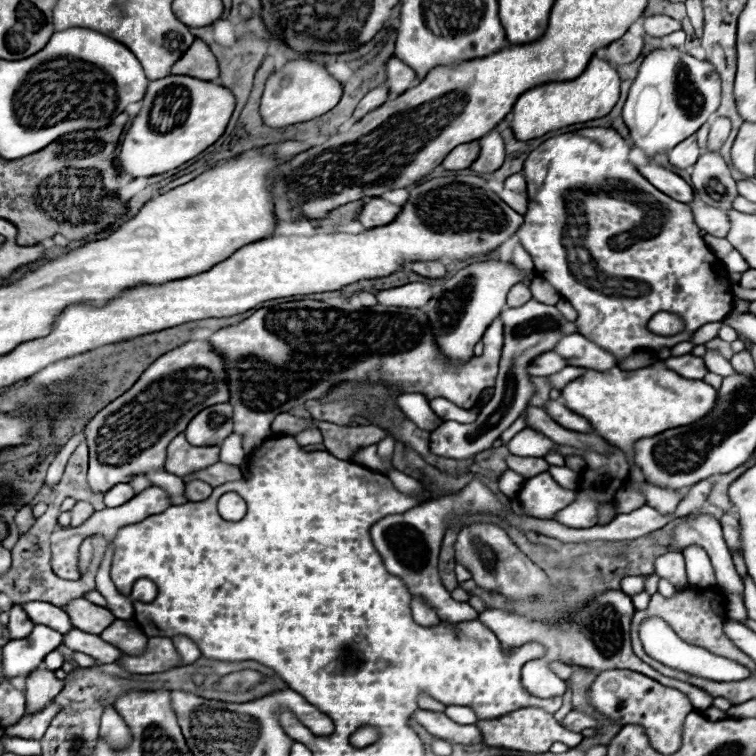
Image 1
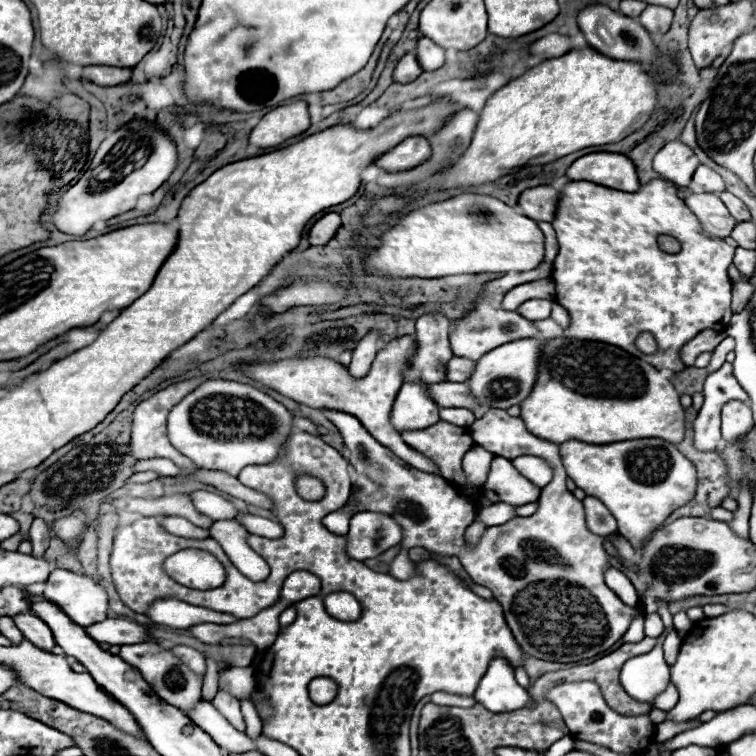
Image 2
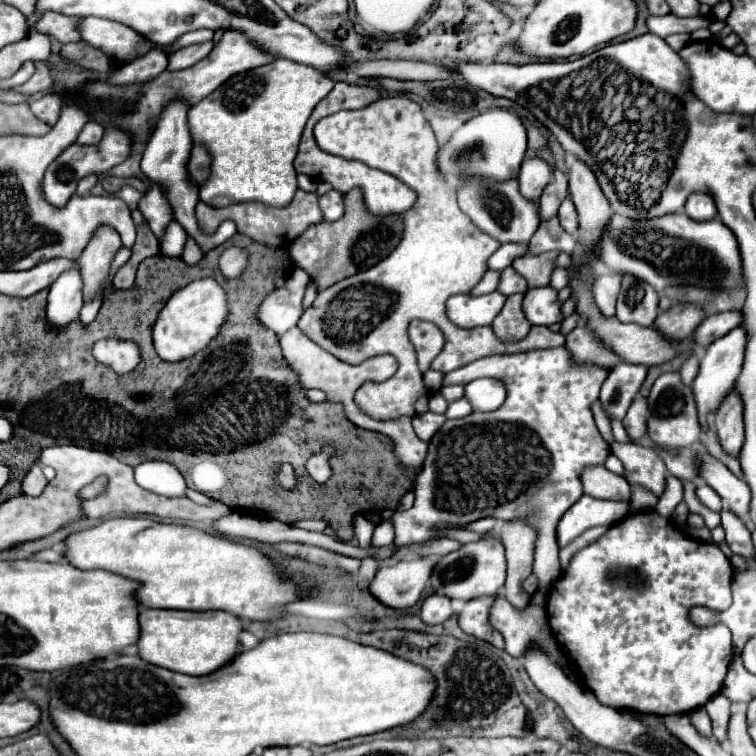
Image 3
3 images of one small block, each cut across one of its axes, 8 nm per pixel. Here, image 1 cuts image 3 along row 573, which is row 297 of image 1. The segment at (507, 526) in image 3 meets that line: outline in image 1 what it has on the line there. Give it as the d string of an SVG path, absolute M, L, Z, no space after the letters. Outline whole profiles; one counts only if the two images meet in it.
M516 284L514 288L510 288L508 292L508 306L522 306L526 304L526 300L530 300L532 294L530 294L530 288L524 286L524 284Z

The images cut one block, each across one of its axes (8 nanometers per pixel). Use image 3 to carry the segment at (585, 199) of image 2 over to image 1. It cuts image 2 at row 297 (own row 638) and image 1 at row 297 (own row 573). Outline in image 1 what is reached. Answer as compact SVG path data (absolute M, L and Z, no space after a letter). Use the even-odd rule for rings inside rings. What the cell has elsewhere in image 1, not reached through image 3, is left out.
M582 128L582 130L576 130L576 132L570 132L570 134L560 134L560 136L554 136L546 142L542 142L536 150L530 152L530 156L526 158L524 162L524 170L522 174L526 176L526 186L528 186L528 212L524 214L524 222L522 226L518 228L516 236L520 238L520 244L526 248L526 252L532 256L534 260L534 270L540 278L548 280L558 292L562 298L566 298L574 310L578 312L578 318L576 318L576 324L578 324L578 330L582 336L590 338L592 342L596 342L598 346L606 348L608 352L612 352L618 360L618 364L628 356L628 354L634 354L634 352L640 352L640 350L658 350L662 346L666 348L672 348L676 346L678 342L686 342L690 340L690 336L704 324L708 322L722 322L732 306L734 306L734 296L730 294L730 278L728 278L728 270L724 268L724 264L714 256L714 252L710 252L710 248L706 246L706 242L702 240L700 236L700 228L694 224L694 216L692 216L692 210L688 204L682 204L682 202L676 202L672 200L670 196L662 194L660 190L656 190L638 170L634 164L630 164L628 160L628 154L630 154L630 144L612 128ZM656 312L672 312L672 314L678 314L682 320L684 320L684 330L674 334L674 336L658 336L658 334L652 334L646 324L648 320L656 314Z

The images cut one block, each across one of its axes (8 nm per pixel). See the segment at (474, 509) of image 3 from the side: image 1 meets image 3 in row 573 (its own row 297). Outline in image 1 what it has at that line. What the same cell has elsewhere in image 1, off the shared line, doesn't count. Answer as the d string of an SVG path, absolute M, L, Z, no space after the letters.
M540 276L532 280L532 296L534 296L538 302L552 304L552 306L560 300L560 294L554 290L554 286L550 286L550 282L542 280Z

